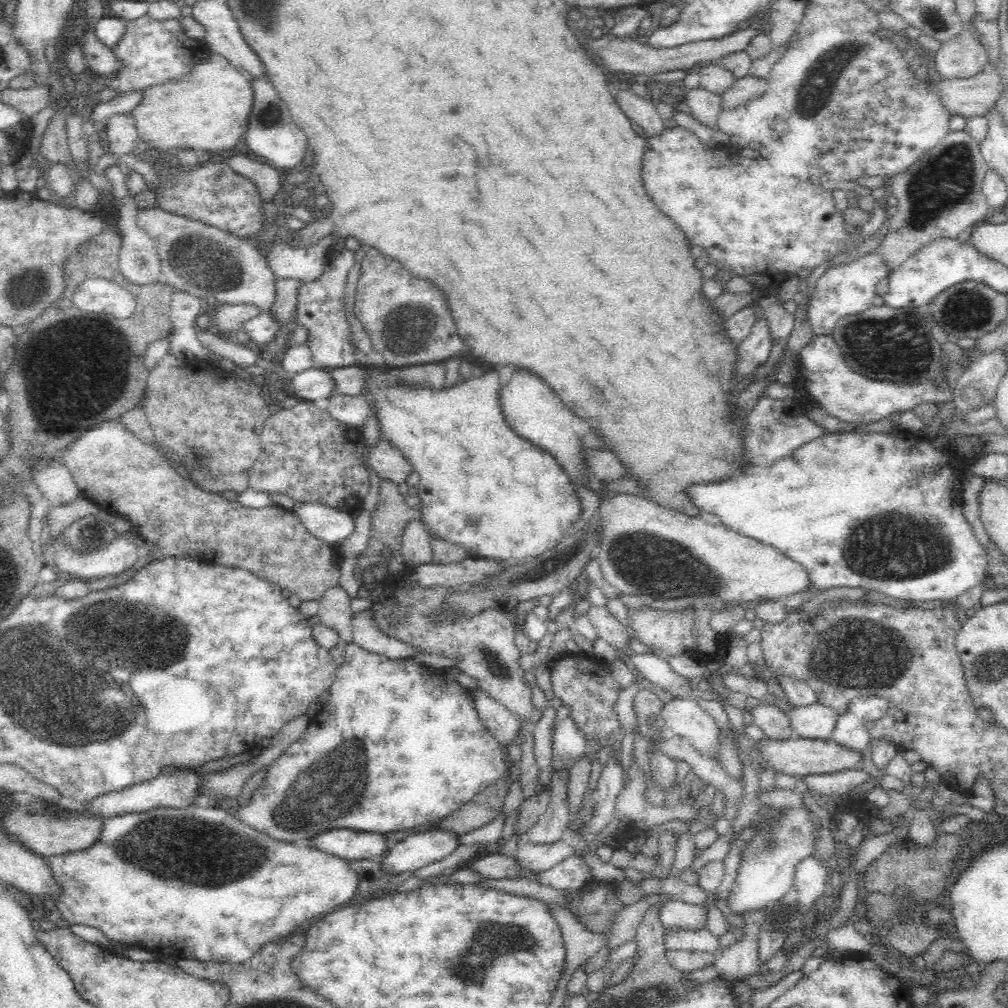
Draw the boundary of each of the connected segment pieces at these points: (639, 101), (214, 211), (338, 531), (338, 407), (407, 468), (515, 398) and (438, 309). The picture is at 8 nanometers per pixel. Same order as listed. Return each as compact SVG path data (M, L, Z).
M632 90L618 92L617 101L631 120L643 128L646 138L659 137L666 130L664 120L656 111L652 101L645 101Z
M137 147L135 153L152 166L156 180L148 184L140 172L125 168L125 184L132 195L150 190L155 196L154 206L164 212L203 222L241 239L249 240L250 236L264 228L264 206L268 202L264 202L258 186L250 178L234 172L225 161L204 161L186 167L175 160L173 151L159 150L157 147L153 152L140 151Z
M318 503L296 504L294 511L303 518L305 525L318 538L342 543L356 532L356 519L352 513Z
M334 393L330 400L324 402L329 408L330 415L344 425L351 425L354 429L361 428L372 415L374 402L368 395L350 395Z
M386 438L370 449L368 463L377 471L380 478L392 479L400 484L406 482L408 476L415 471L407 456Z
M524 370L514 371L510 383L498 392L502 404L502 414L518 435L538 445L542 450L557 458L566 471L576 472L576 478L582 479L580 469L581 441L572 427L572 412L540 378Z
M361 245L364 257L354 290L354 316L360 321L388 368L412 367L423 362L447 361L466 350L458 337L442 292L430 282L410 274L398 261L384 256L370 245Z

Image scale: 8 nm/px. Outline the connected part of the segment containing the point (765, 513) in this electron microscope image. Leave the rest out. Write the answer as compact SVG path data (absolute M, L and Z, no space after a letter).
M894 427L892 432L880 430L879 432L826 432L821 437L806 442L800 448L793 450L784 458L776 459L768 468L762 468L760 474L746 474L737 476L726 482L718 484L698 485L692 488L694 502L704 506L705 510L715 512L719 521L742 535L754 536L774 548L781 550L786 556L802 563L813 579L814 586L834 588L840 586L861 587L877 593L888 594L902 601L942 600L948 602L952 598L970 590L973 586L985 580L988 571L988 556L984 547L980 545L974 535L972 526L968 523L961 503L962 476L966 474L971 460L976 458L978 452L965 456L952 449L952 442L947 446L936 446L934 439L924 437L922 431L911 432Z

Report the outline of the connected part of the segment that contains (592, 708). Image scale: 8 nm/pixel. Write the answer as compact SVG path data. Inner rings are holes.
M574 654L565 655L550 662L550 668L551 684L555 696L559 697L563 704L566 704L571 709L571 717L576 720L585 734L588 737L592 736L592 734L599 736L605 747L608 737L614 735L621 727L612 706L621 687L611 676L610 668L604 666L598 660L580 658L579 655Z

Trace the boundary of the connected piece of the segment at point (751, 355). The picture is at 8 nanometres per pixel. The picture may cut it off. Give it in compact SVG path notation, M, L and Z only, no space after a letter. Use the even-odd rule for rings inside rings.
M765 315L756 318L750 334L741 343L740 348L740 377L750 375L755 367L760 363L764 363L771 352L771 349L776 341L770 332Z

